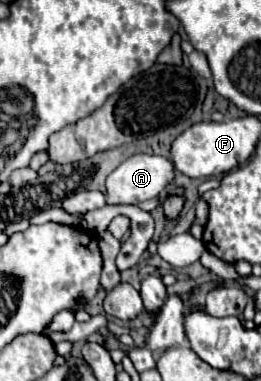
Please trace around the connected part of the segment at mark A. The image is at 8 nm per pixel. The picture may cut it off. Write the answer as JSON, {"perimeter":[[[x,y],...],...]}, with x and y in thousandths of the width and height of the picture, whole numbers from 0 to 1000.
{"perimeter":[[[513,407],[460,428],[406,470],[414,533],[521,538],[590,522],[667,470],[644,412]]]}

